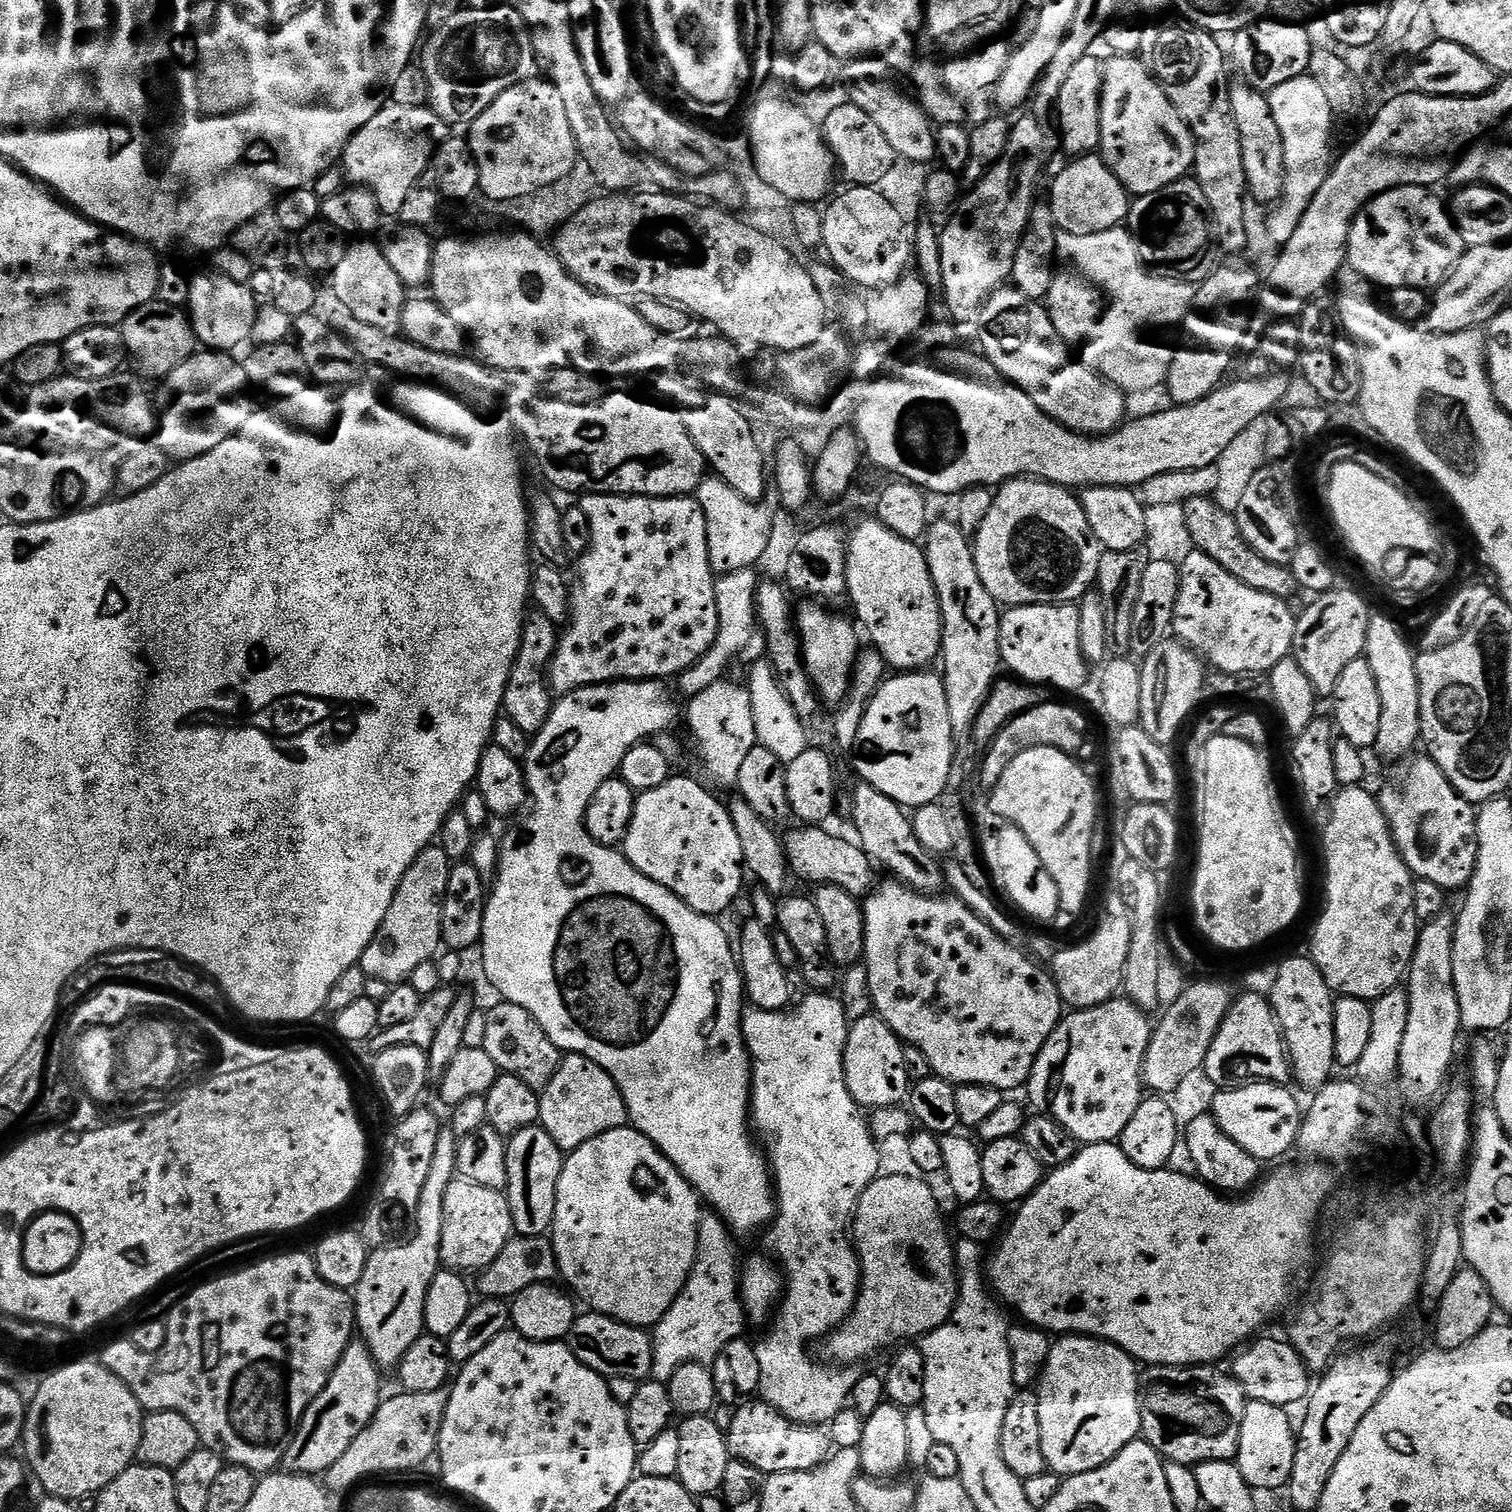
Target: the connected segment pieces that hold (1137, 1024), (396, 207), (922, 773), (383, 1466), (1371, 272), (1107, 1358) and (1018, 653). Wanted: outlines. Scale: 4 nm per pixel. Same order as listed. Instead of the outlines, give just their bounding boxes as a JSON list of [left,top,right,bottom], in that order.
[[1027,998,1153,1145],[342,102,450,217],[850,670,954,810],[326,1388,448,1493],[1347,184,1466,290],[1035,1334,1141,1478],[1000,604,1090,692]]

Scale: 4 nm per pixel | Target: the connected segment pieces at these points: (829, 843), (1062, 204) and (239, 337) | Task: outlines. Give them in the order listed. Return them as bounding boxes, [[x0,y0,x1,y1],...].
[[782,826,874,898],[1050,154,1130,234],[186,270,258,354]]

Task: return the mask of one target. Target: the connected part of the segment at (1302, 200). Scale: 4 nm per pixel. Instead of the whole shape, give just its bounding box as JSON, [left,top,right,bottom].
[1268,74,1334,246]

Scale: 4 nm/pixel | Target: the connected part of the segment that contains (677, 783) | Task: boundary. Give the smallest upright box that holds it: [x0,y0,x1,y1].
[622,775,746,917]

